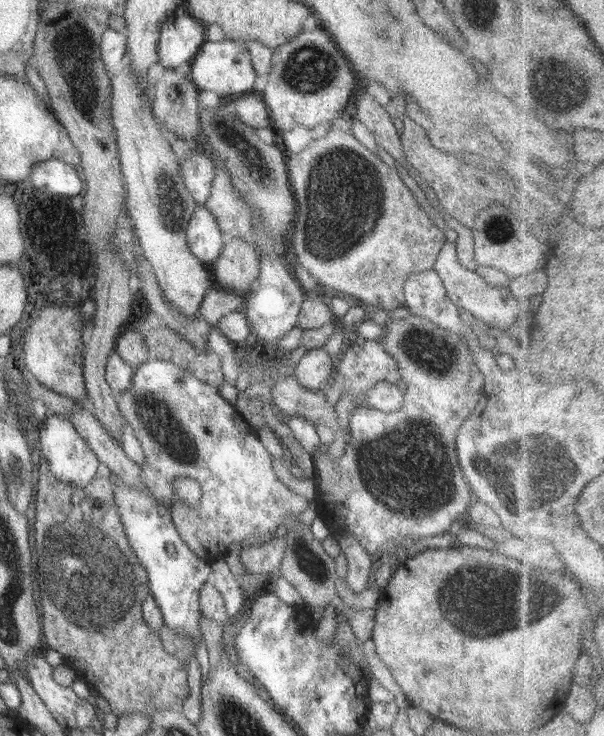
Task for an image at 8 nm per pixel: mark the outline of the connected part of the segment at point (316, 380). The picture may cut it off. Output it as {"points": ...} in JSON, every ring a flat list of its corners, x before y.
{"points":[[308,348,293,375,300,386,310,390,325,391,333,381,334,365,334,360,326,350]]}

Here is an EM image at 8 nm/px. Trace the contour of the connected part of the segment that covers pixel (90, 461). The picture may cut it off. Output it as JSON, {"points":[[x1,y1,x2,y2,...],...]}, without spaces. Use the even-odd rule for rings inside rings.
{"points":[[48,414,43,425,33,430,38,439,35,447,38,447,39,454,48,460,50,472,56,478,68,485,76,486,88,486,88,483,92,482,100,464,98,456,88,447,85,438,76,432,70,420,66,420,60,414]]}

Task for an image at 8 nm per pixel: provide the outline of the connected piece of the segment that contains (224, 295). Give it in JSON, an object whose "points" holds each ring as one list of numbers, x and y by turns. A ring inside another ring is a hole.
{"points":[[215,286,205,294,199,316,211,327,216,328,220,318,237,311,242,302,249,298,250,293,236,294]]}

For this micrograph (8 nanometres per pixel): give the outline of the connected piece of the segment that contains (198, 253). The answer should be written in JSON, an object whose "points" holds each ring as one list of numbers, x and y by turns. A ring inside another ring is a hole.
{"points":[[196,205,186,227,186,240,192,254,204,264,209,264,220,256,226,237,206,206]]}

